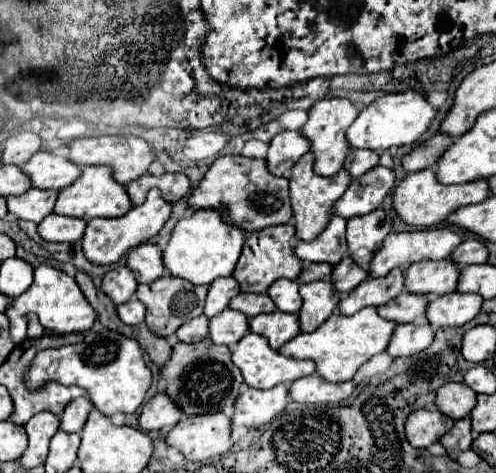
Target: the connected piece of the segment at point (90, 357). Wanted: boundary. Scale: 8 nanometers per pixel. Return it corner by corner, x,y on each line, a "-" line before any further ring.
103,329
101,333
85,333
83,343
79,345
65,345
59,349
39,351
25,375
27,387
39,387
49,379
59,381
63,385
79,385
87,389
93,405
101,413
111,417
115,413
135,413
139,409
145,399
145,393
153,383
153,373
143,359
143,349
137,339

